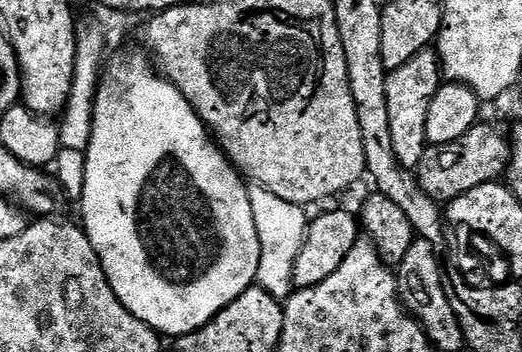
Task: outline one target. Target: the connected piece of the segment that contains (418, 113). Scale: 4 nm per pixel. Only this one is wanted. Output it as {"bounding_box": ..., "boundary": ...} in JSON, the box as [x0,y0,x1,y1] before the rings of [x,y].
{"bounding_box":[387,49,442,170],"boundary":[[[432,49],[420,51],[398,70],[389,74],[387,81],[387,104],[389,106],[391,140],[399,163],[408,170],[415,170],[427,148],[425,137],[426,114],[434,93],[442,85],[442,61]]]}

